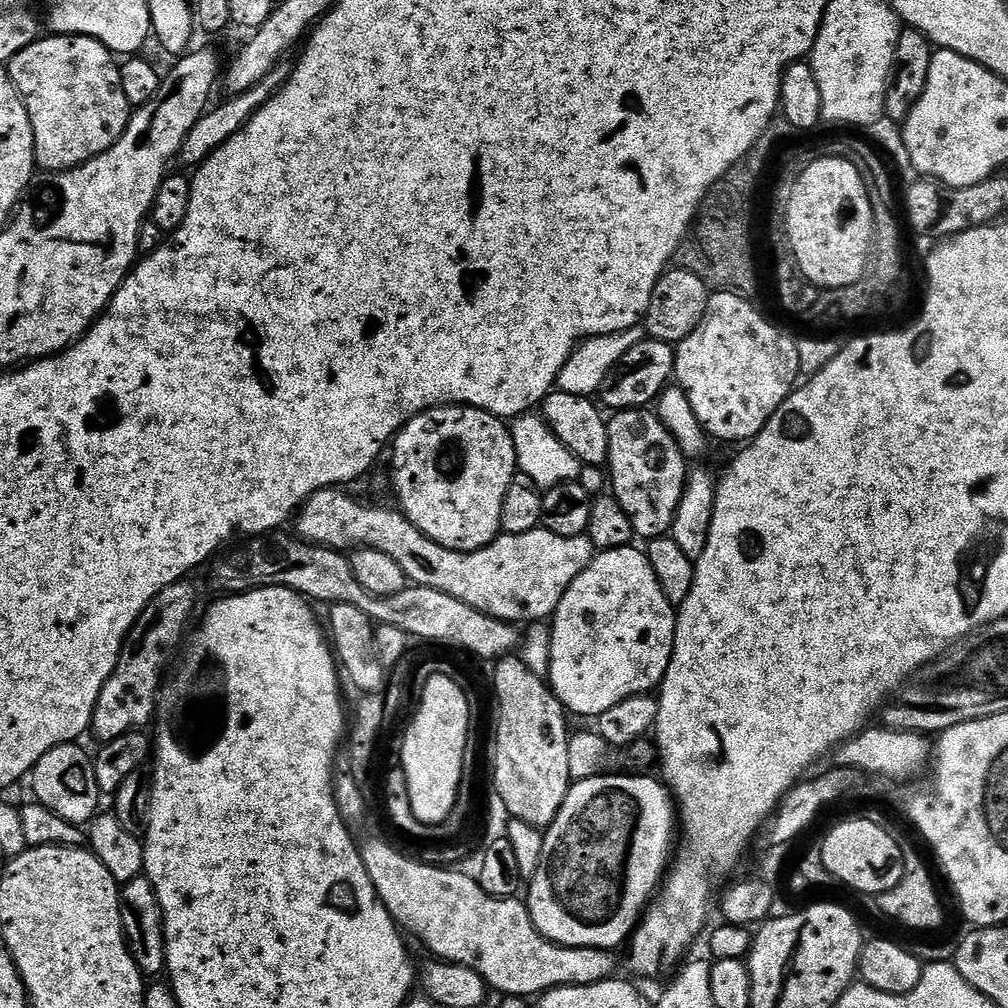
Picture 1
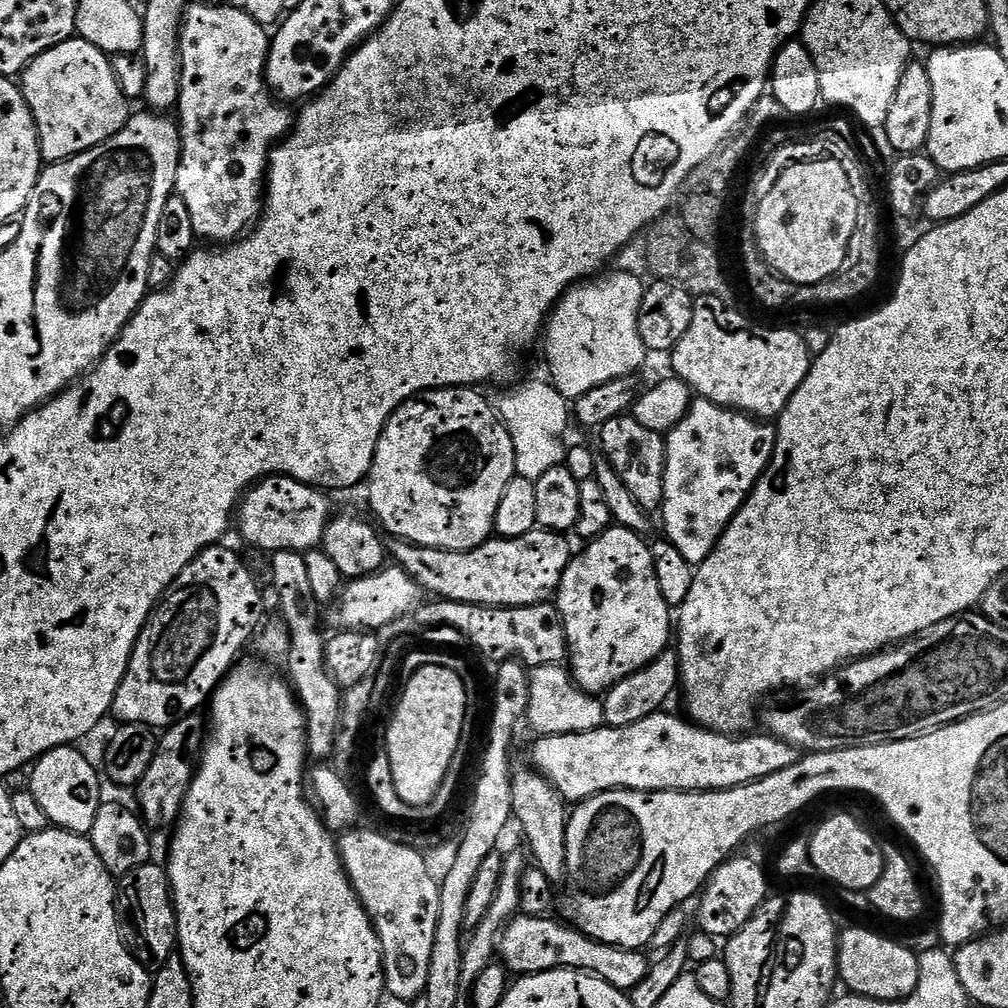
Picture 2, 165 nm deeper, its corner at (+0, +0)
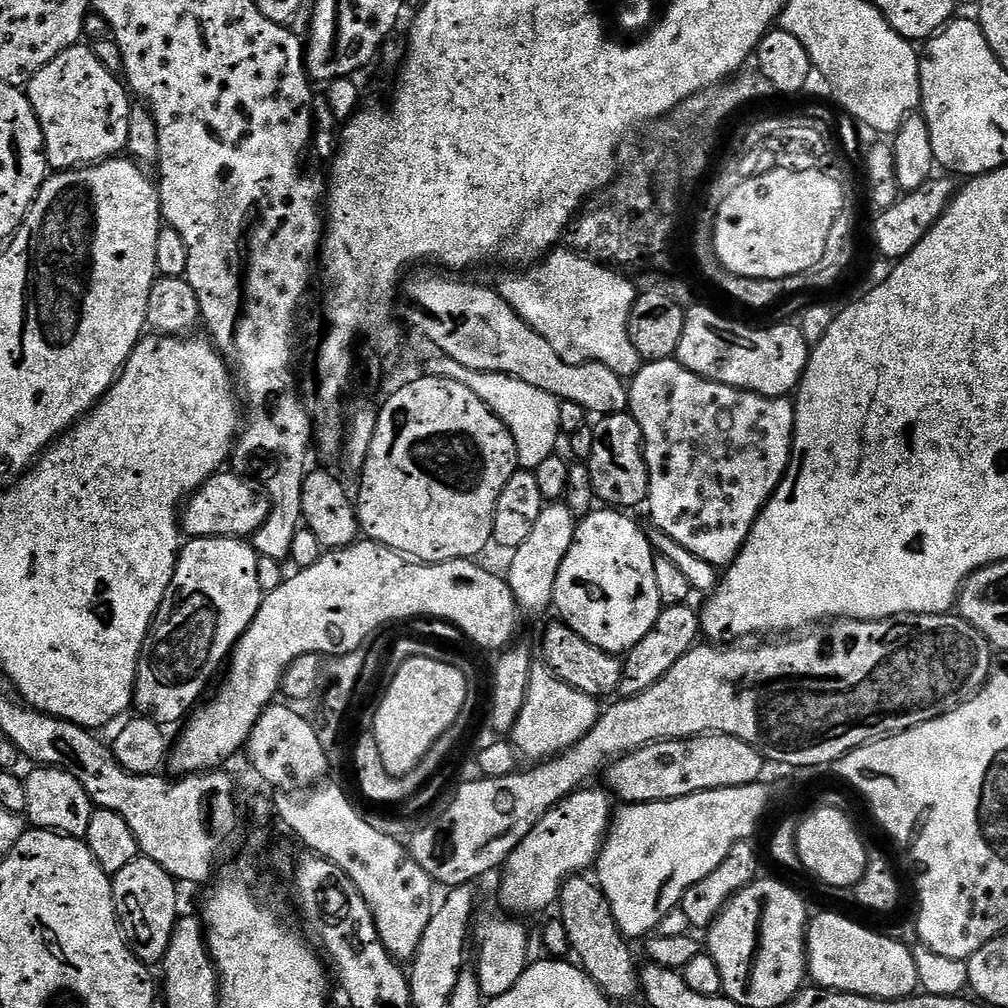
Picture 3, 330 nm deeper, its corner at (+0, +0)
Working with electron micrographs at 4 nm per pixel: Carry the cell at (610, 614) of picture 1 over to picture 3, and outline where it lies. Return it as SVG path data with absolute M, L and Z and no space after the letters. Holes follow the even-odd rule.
M593 510L577 523L574 542L570 546L570 554L566 554L566 559L562 562L562 570L558 570L558 582L554 582L554 598L552 599L552 603L555 611L560 611L559 619L563 621L563 623L569 624L578 634L582 634L582 638L586 638L586 642L590 642L594 646L598 646L607 652L626 654L638 642L642 642L642 638L646 638L646 634L650 634L654 622L658 622L658 614L660 613L662 605L660 595L658 594L658 582L654 578L654 562L656 561L656 556L652 550L652 543L648 541L648 532L645 531L645 529L640 529L639 526L628 517L631 515L625 514L620 510L604 511L608 512Z

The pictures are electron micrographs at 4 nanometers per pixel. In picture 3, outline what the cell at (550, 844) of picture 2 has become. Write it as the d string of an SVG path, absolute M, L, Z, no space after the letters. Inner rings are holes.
M584 874L571 876L562 886L558 901L558 918L570 934L570 946L587 976L598 985L604 995L613 1002L628 1000L637 995L640 987L638 964L632 961L632 948L629 937L620 933L618 922L610 910L610 902L604 897L599 883Z

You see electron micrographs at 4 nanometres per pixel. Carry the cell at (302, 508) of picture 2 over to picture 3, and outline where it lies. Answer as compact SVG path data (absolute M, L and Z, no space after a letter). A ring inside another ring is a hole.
M221 470L188 497L182 508L182 532L185 537L198 540L207 536L251 538L262 522L266 522L269 507L268 497L245 477L231 470Z

